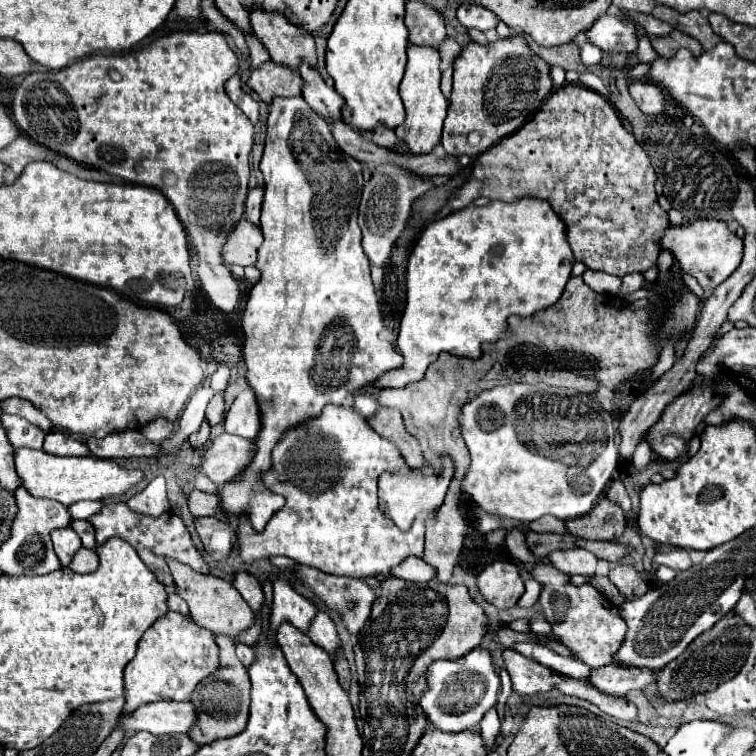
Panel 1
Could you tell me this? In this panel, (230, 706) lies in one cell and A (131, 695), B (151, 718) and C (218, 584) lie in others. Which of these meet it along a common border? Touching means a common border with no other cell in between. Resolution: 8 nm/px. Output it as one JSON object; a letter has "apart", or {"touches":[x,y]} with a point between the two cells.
{"A":{"touches":[214,672]},"B":{"touches":[196,716]},"C":{"touches":[226,637]}}

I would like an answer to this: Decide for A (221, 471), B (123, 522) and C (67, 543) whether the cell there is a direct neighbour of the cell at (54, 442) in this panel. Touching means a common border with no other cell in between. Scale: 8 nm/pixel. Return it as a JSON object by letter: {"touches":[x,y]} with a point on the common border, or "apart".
{"A":"apart","B":"apart","C":"apart"}

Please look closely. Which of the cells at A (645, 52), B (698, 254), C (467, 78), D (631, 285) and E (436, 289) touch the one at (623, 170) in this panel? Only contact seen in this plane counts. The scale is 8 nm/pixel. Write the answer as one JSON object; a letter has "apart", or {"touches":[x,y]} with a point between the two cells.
{"A":"apart","B":{"touches":[661,235]},"C":{"touches":[522,126]},"D":{"touches":[631,273]},"E":{"touches":[552,209]}}

